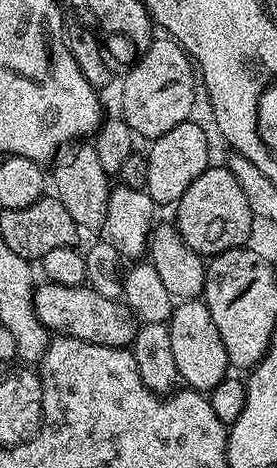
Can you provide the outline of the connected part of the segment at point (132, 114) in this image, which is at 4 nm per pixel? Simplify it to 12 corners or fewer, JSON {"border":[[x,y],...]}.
{"border":[[151,40],[122,80],[121,119],[152,142],[191,119],[196,68]]}

